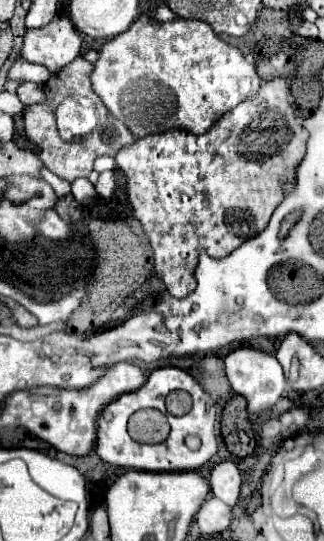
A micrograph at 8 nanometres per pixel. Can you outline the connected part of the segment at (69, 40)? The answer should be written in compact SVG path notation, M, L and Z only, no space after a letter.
M56 16L48 26L26 30L20 54L34 62L46 66L52 74L60 72L70 60L80 54L82 40L74 30L68 16Z

